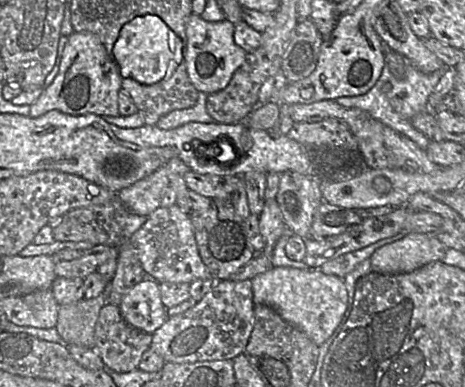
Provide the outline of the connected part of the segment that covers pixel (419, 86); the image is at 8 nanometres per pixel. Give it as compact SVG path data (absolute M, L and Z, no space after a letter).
M406 62L403 78L396 78L385 65L380 78L367 93L359 96L339 97L335 101L343 107L357 108L367 112L374 119L410 139L419 148L426 150L430 141L412 125L411 119L429 108L429 96L438 84L445 68L432 73L423 73L411 63Z

